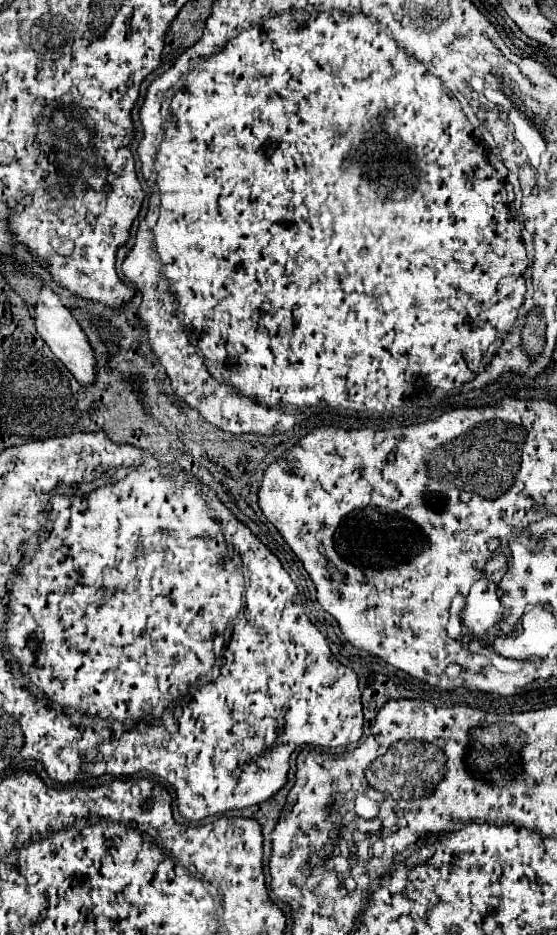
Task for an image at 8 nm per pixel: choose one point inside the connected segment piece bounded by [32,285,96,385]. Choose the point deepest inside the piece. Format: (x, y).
(54, 323)

